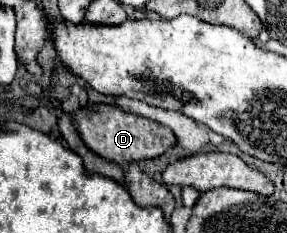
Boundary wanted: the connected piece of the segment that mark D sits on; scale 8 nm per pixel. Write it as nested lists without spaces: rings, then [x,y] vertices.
[[[97,104],[91,108],[79,108],[73,112],[73,122],[77,132],[81,134],[83,142],[99,156],[105,160],[125,164],[125,162],[139,162],[147,158],[161,156],[167,148],[177,144],[177,136],[173,134],[171,128],[149,120],[145,116],[125,112],[119,106],[107,106],[107,104]]]

